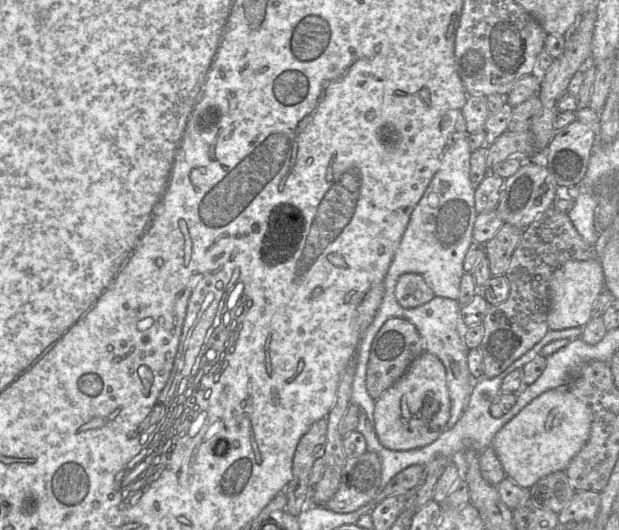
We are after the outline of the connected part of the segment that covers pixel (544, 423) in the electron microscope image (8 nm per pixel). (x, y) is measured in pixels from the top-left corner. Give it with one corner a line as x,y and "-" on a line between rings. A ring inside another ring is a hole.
558,387
540,394
527,404
494,436
491,447
507,477
530,489
541,478
565,471
590,435
590,411
567,388

